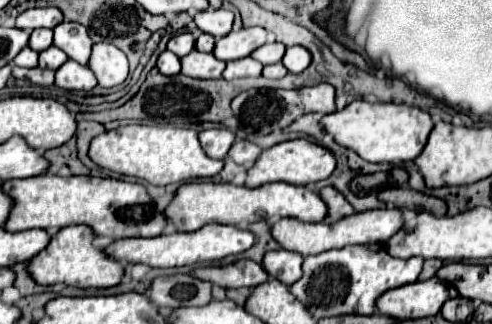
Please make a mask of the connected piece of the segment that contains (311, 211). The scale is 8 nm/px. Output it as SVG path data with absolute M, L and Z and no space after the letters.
M185 183L179 185L175 197L163 211L177 231L197 231L207 223L247 227L261 221L261 217L293 217L297 221L321 221L325 217L325 203L311 187L289 183L267 183L255 189L237 187L233 183Z

